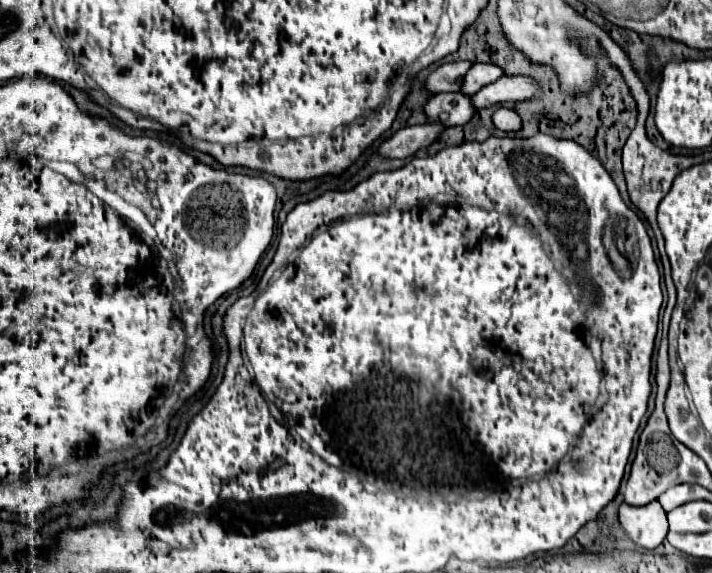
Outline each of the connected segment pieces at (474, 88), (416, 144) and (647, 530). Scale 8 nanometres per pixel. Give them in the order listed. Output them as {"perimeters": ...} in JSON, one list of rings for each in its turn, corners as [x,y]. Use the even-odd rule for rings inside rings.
{"perimeters":[[[[474,64],[464,76],[464,80],[460,84],[460,92],[464,96],[470,96],[470,94],[478,92],[482,86],[498,80],[500,76],[504,76],[504,72],[502,72],[502,68],[498,68],[494,64]]],[[[422,124],[422,126],[408,126],[398,130],[392,138],[380,144],[378,156],[382,158],[408,158],[418,148],[430,146],[438,134],[444,130],[442,124]]],[[[658,500],[646,506],[620,504],[620,526],[626,536],[644,550],[658,548],[668,534],[666,512]]]]}

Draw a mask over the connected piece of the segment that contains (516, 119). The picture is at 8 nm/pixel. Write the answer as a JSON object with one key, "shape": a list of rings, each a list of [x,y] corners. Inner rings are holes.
{"shape":[[[500,106],[494,114],[492,114],[492,122],[496,128],[504,130],[504,132],[516,132],[520,128],[520,116],[510,110],[510,108],[504,108]]]}

